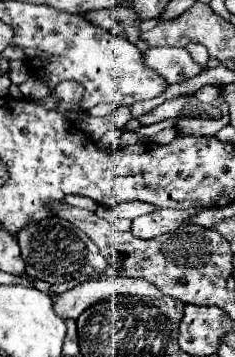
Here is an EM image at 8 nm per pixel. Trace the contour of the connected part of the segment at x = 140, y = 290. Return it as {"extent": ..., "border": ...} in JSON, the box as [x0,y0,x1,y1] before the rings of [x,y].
{"extent":[53,275,161,319],"border":[[[101,275],[99,279],[79,283],[77,287],[59,293],[53,303],[55,313],[61,319],[77,319],[89,305],[101,299],[113,299],[117,295],[137,295],[137,297],[161,297],[161,291],[153,283],[131,277],[109,277]]]}

